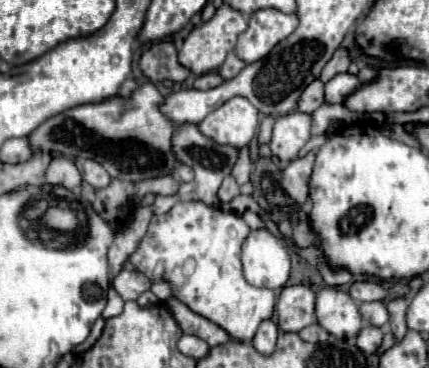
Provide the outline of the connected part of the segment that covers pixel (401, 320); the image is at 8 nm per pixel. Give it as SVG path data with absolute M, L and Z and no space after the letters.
M393 299L387 303L387 311L389 311L389 329L395 335L395 341L401 341L407 333L407 325L405 325L407 301L405 299Z

